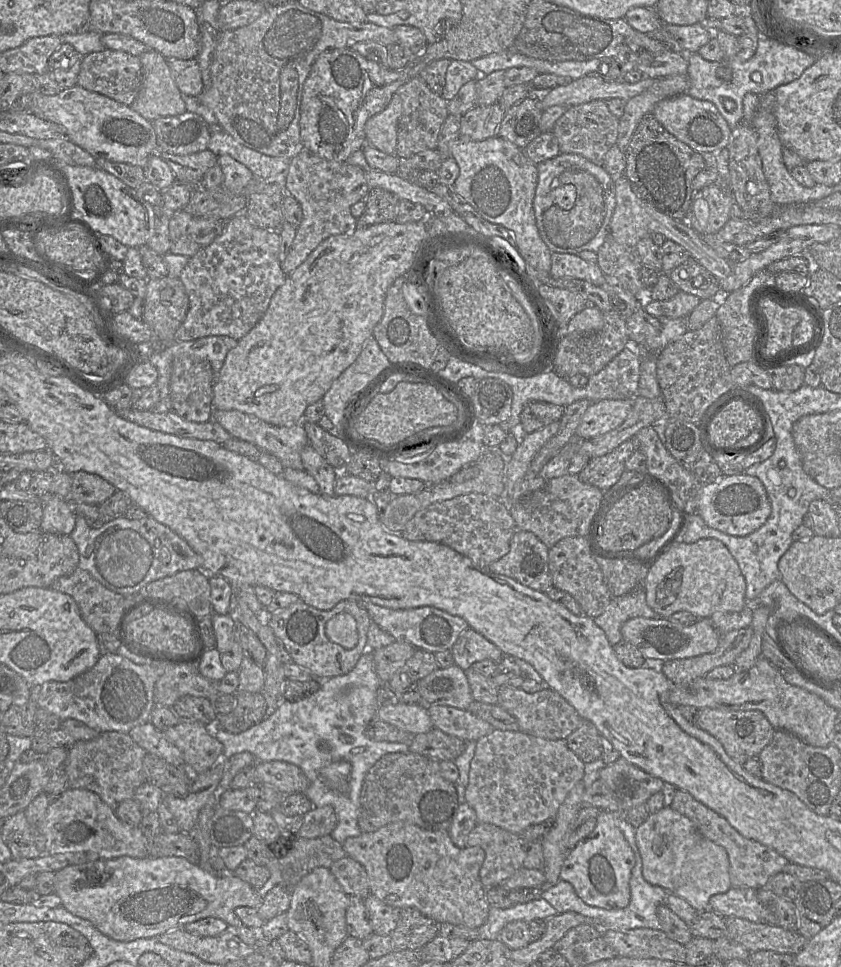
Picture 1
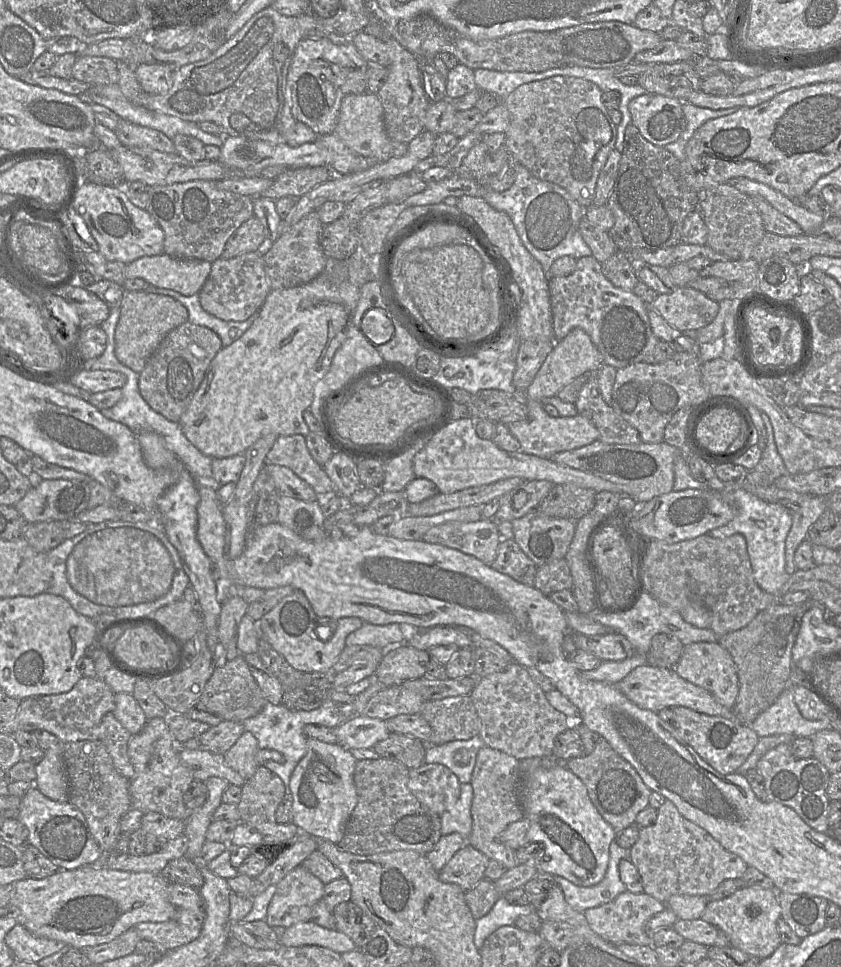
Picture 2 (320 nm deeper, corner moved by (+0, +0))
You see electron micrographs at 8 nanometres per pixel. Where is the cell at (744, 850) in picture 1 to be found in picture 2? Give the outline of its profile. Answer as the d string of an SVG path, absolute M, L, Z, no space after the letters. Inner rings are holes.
M667 799L657 809L655 822L640 828L637 841L629 849L629 860L640 874L644 893L664 904L673 895L708 897L723 881L741 878L748 868L742 858L723 848L705 829L684 818L676 806Z

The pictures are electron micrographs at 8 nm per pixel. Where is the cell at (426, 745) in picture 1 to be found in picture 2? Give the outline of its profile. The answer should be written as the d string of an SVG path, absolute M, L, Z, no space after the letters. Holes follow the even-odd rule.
M391 733L388 738L374 745L373 750L381 757L396 760L409 770L422 766L427 744L421 740L399 733Z

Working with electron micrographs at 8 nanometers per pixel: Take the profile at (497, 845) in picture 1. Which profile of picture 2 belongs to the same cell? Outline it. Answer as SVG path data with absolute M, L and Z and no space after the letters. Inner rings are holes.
M466 842L438 873L439 880L456 884L463 891L471 890L484 878L489 861L483 853Z

